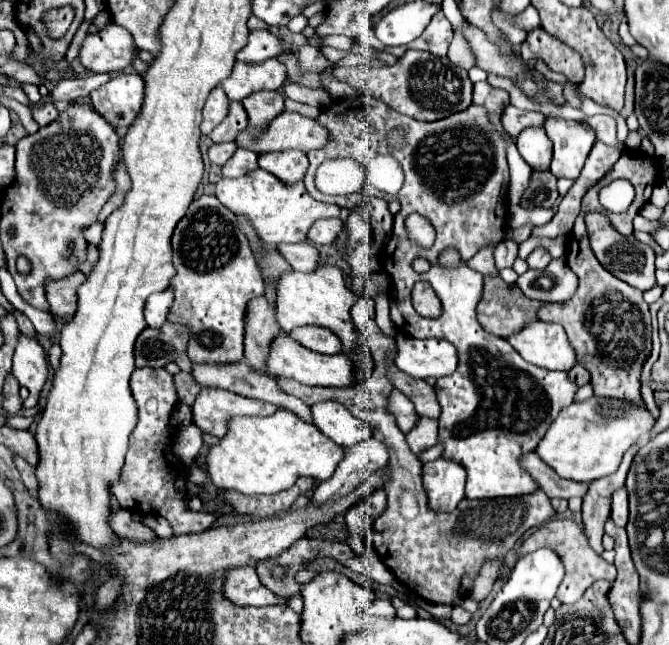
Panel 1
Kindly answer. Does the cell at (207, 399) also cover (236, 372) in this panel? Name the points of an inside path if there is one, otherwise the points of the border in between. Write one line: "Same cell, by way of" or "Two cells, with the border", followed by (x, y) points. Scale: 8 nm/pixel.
Two cells, with the border (201, 389), (227, 390), (229, 393), (239, 394), (241, 397), (244, 398), (253, 398), (264, 402), (276, 404), (276, 406), (281, 406), (281, 409)

